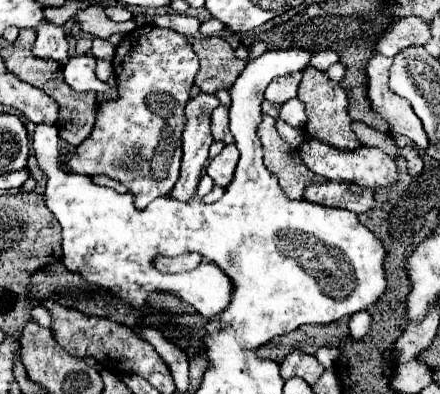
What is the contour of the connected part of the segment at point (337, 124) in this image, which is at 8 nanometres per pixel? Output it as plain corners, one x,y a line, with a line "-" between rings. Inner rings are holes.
306,67
304,77
300,81
300,89
298,89
298,99
304,101
306,105
306,115
308,115
308,123
304,127
306,135
312,139
322,139
324,143
330,143
332,147
338,149
356,149
360,145
360,141
356,139
356,135
350,129
352,119
348,117
348,93
340,87
340,83
332,83
322,71
316,71
314,67

